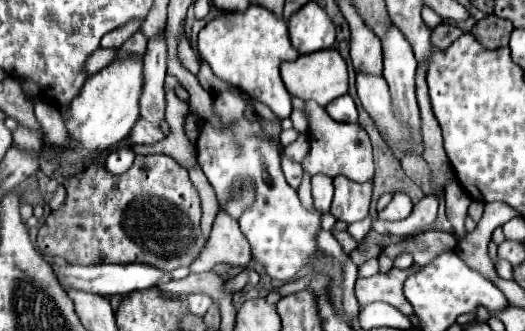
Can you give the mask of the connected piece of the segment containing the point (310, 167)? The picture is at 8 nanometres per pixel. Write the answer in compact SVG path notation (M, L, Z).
M314 100L306 102L306 112L310 118L308 138L310 138L310 152L302 160L302 168L306 172L314 174L326 174L330 178L334 176L346 176L354 182L368 182L374 174L374 162L372 162L372 146L366 130L360 124L344 124L334 122L330 114L322 106L318 106Z

